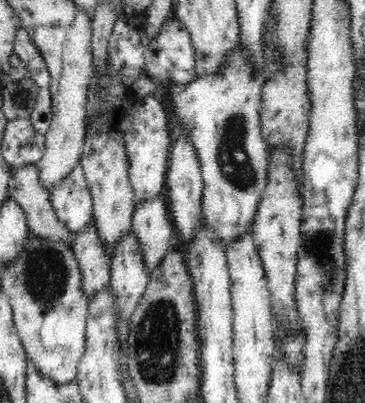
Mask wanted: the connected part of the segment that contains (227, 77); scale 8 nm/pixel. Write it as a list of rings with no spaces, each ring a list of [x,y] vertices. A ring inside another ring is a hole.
[[[236,44],[236,49],[230,54],[230,59],[220,67],[216,75],[198,77],[190,84],[175,84],[170,89],[170,96],[175,105],[179,125],[172,132],[173,138],[186,134],[198,154],[202,177],[204,178],[202,217],[206,220],[212,236],[224,248],[240,237],[248,228],[252,228],[258,204],[267,185],[267,165],[269,164],[268,148],[262,136],[260,105],[262,105],[262,89],[265,81],[254,75],[253,62],[249,53]]]

